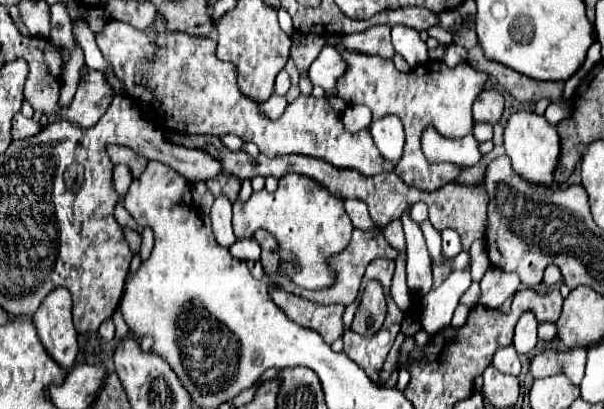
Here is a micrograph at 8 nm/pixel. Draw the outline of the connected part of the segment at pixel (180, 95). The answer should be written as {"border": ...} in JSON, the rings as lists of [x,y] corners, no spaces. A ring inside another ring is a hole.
{"border":[[[158,16],[150,32],[138,32],[130,24],[110,20],[96,36],[96,42],[104,58],[114,66],[114,74],[122,80],[130,98],[138,100],[150,118],[160,116],[156,112],[168,114],[168,118],[154,118],[164,130],[210,136],[236,134],[244,142],[254,142],[260,154],[268,158],[304,154],[326,160],[338,170],[356,170],[362,176],[394,170],[394,164],[374,146],[370,132],[348,132],[340,112],[324,98],[300,96],[288,104],[286,112],[276,122],[262,118],[258,104],[244,98],[236,88],[236,70],[232,70],[232,64],[216,58],[214,36],[188,36],[184,32],[164,34],[164,20]]]}

